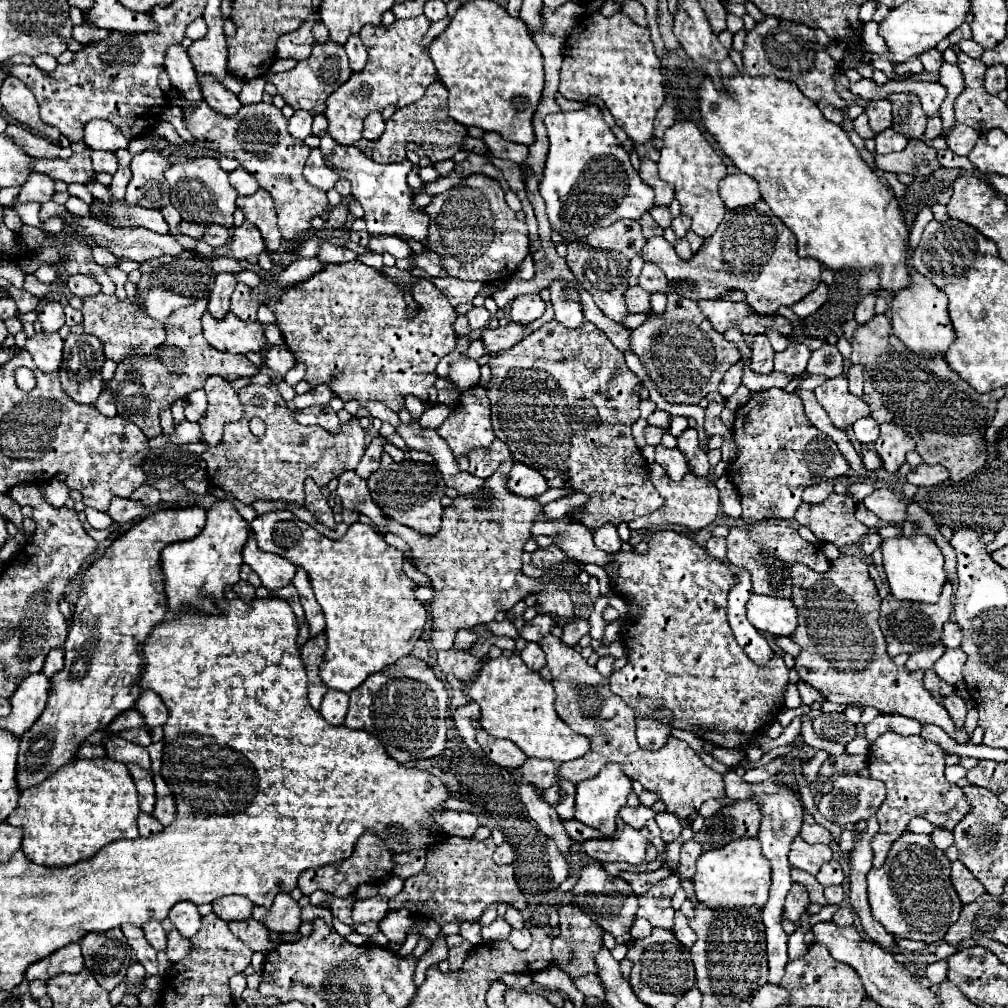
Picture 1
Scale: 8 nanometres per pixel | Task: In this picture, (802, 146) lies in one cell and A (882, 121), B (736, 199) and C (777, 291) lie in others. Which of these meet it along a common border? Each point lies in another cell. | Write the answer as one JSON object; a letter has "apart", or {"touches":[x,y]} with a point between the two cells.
{"A":"apart","B":{"touches":[755,181]},"C":{"touches":[792,232]}}

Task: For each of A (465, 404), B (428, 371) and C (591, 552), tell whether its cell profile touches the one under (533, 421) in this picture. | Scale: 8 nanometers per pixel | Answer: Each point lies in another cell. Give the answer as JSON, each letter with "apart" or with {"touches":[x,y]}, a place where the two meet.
{"A":{"touches":[490,413]},"B":"apart","C":{"touches":[586,527]}}

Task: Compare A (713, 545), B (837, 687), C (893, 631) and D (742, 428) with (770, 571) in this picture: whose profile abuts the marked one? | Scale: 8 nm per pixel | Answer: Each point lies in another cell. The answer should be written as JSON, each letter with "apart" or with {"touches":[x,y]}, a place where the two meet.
{"A":{"touches":[726,547]},"B":{"touches":[807,567]},"C":"apart","D":{"touches":[769,520]}}

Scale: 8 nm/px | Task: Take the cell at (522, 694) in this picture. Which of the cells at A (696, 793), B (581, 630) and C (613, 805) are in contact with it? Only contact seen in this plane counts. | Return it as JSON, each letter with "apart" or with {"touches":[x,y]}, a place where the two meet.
{"A":{"touches":[569,726]},"B":"apart","C":"apart"}

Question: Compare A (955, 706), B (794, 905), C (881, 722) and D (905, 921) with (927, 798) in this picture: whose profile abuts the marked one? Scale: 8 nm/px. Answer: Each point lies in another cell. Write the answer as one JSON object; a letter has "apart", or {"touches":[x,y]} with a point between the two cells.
{"A":"apart","B":"apart","C":{"touches":[895,733]},"D":{"touches":[889,850]}}

